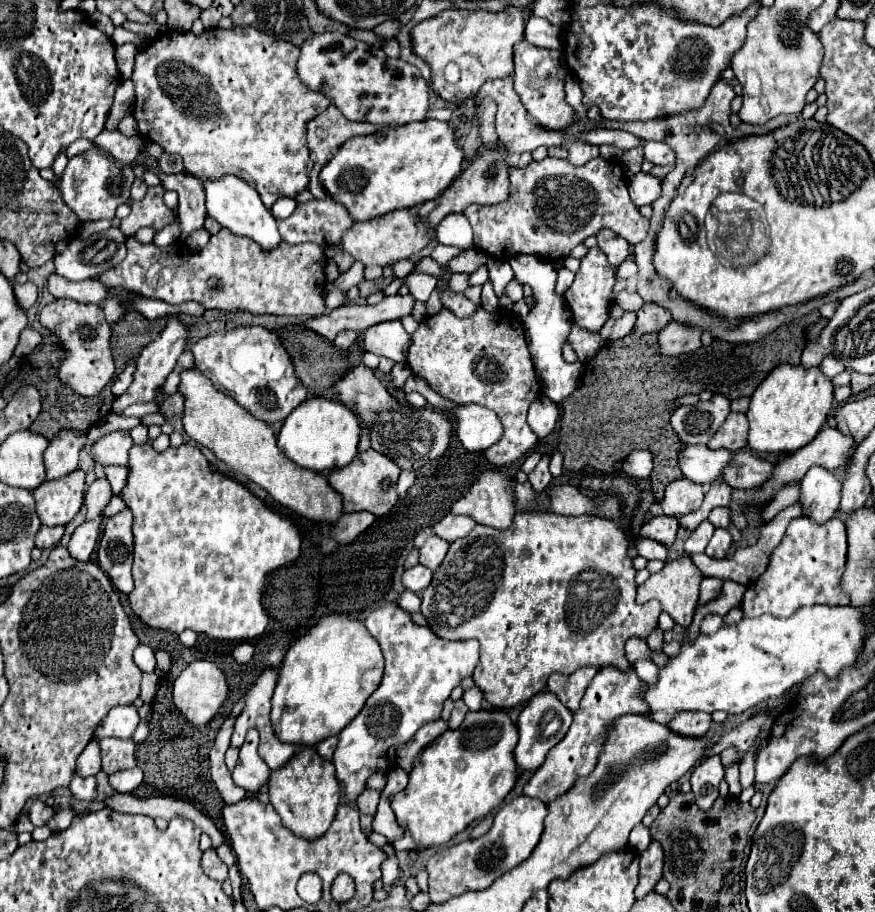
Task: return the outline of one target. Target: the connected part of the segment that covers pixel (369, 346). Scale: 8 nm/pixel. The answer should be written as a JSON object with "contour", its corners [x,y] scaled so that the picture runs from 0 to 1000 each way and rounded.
{"contour":[[[457,351],[434,353],[416,364],[416,382],[432,390],[448,393],[450,397],[464,397],[466,375],[469,368]]]}

